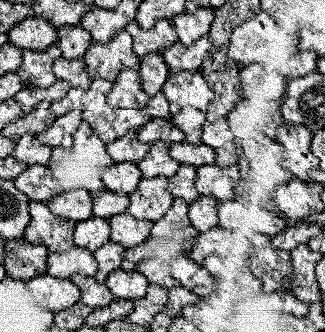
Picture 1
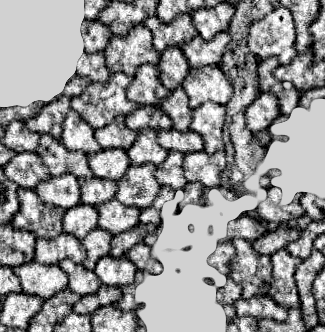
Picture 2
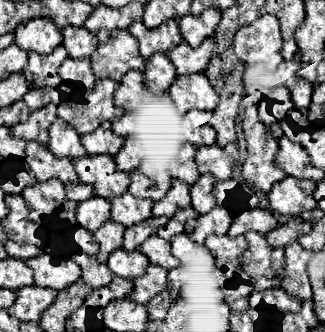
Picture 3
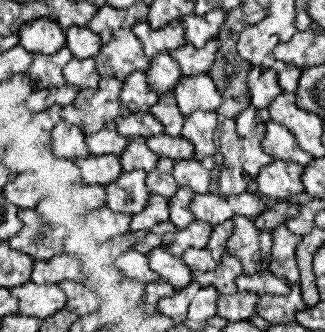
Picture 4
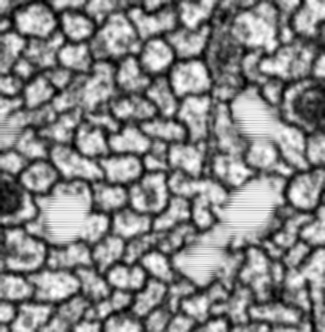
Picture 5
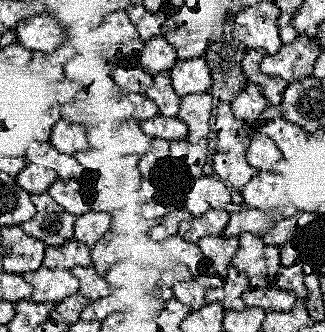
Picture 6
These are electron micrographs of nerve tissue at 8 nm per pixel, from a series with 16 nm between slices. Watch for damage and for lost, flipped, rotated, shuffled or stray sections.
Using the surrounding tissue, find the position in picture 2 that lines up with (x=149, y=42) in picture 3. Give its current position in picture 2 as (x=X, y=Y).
(x=162, y=35)

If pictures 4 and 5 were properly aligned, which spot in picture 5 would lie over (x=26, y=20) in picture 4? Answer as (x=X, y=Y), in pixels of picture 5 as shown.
(x=20, y=4)

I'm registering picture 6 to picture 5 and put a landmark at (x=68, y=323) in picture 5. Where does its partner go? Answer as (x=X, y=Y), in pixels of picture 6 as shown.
(x=66, y=324)

